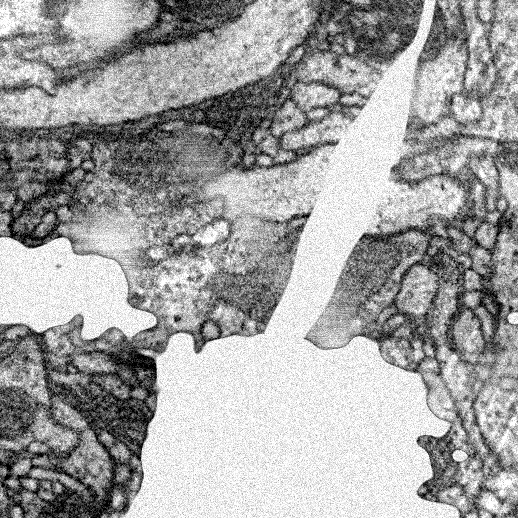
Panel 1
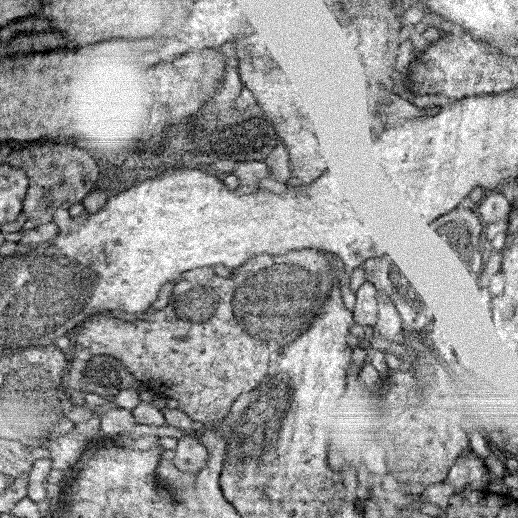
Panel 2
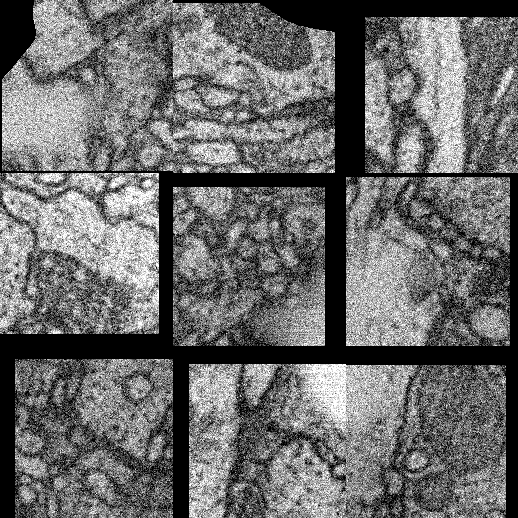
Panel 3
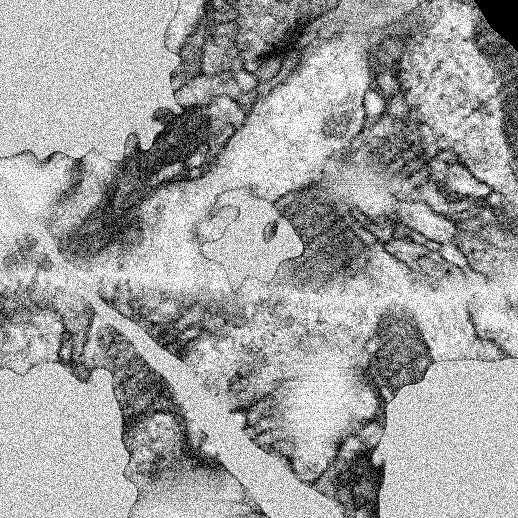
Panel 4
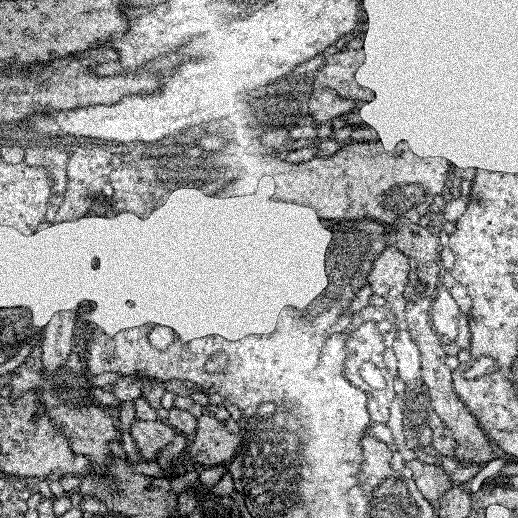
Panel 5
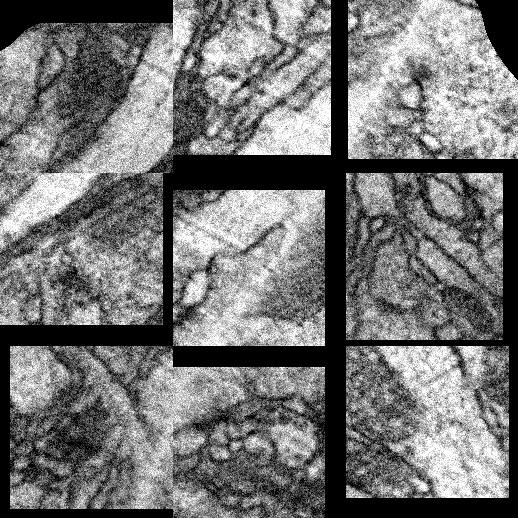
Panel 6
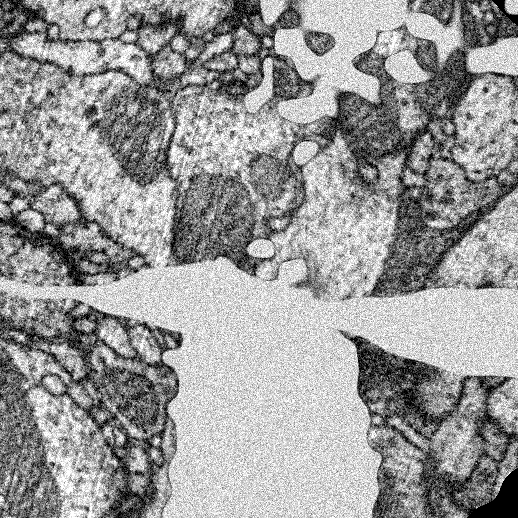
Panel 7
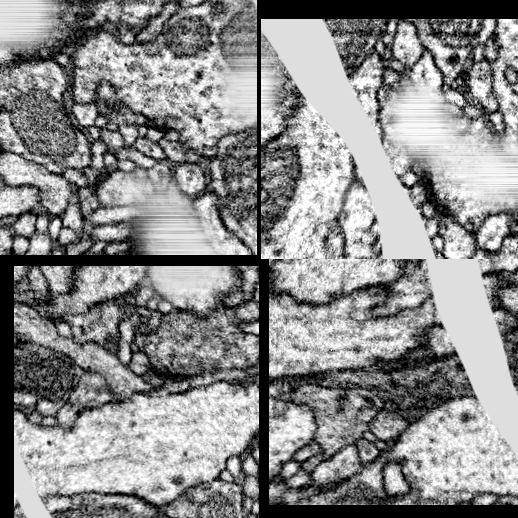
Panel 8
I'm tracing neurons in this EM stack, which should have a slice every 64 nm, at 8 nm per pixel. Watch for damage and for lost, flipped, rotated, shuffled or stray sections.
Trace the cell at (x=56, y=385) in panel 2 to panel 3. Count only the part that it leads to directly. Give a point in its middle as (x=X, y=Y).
(x=160, y=499)

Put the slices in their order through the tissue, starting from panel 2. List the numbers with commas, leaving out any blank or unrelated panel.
2, 7, 8, 4, 3, 5, 6, 1

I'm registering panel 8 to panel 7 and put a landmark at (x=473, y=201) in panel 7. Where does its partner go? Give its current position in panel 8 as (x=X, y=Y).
(x=325, y=393)

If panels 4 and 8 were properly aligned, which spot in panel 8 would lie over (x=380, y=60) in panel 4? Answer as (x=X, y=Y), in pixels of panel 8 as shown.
(x=254, y=440)

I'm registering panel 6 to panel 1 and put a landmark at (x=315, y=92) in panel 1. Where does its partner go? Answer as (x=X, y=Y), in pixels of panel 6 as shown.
(x=226, y=77)

